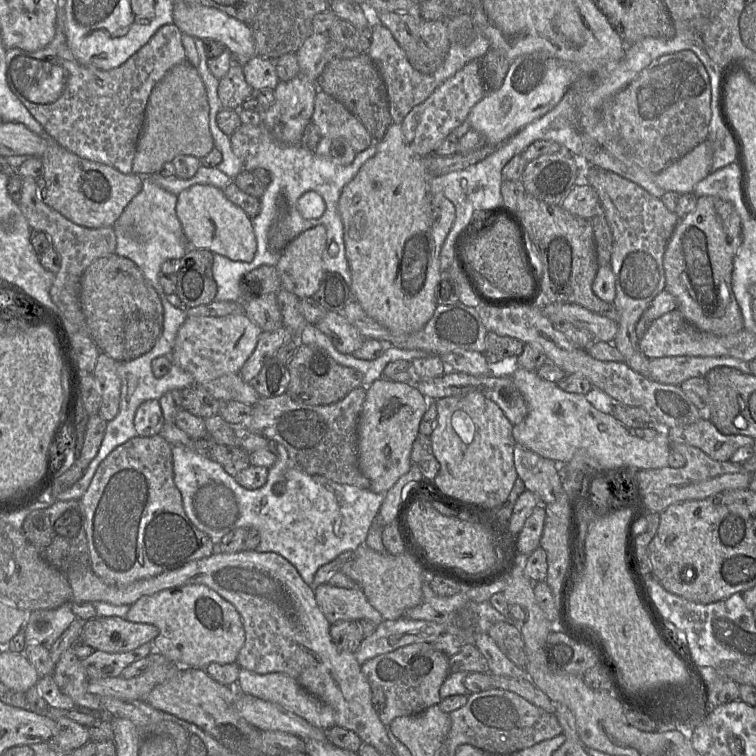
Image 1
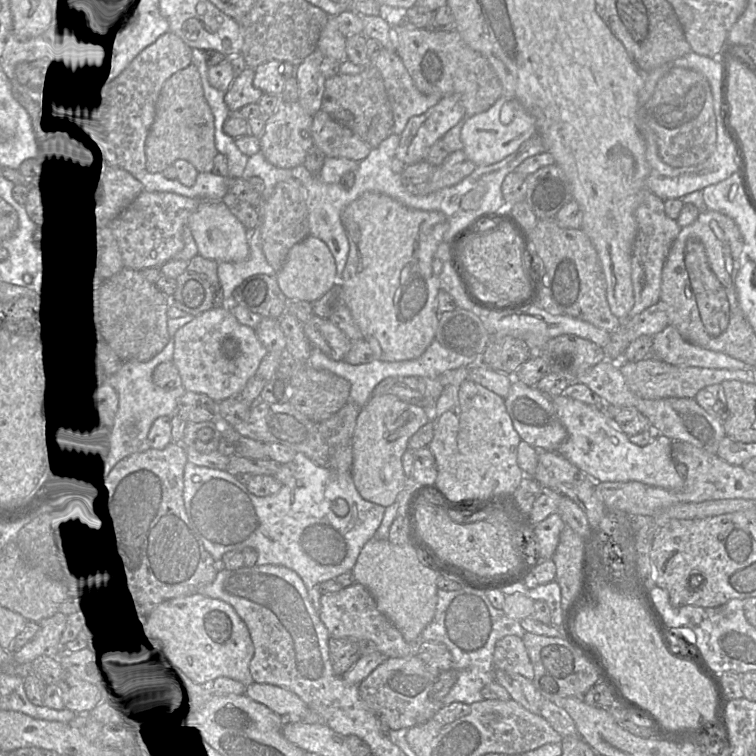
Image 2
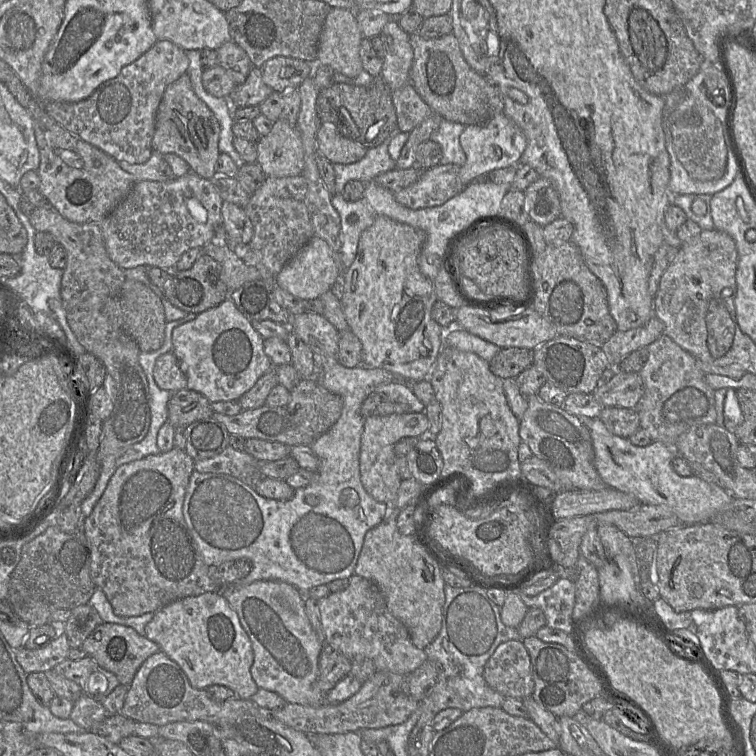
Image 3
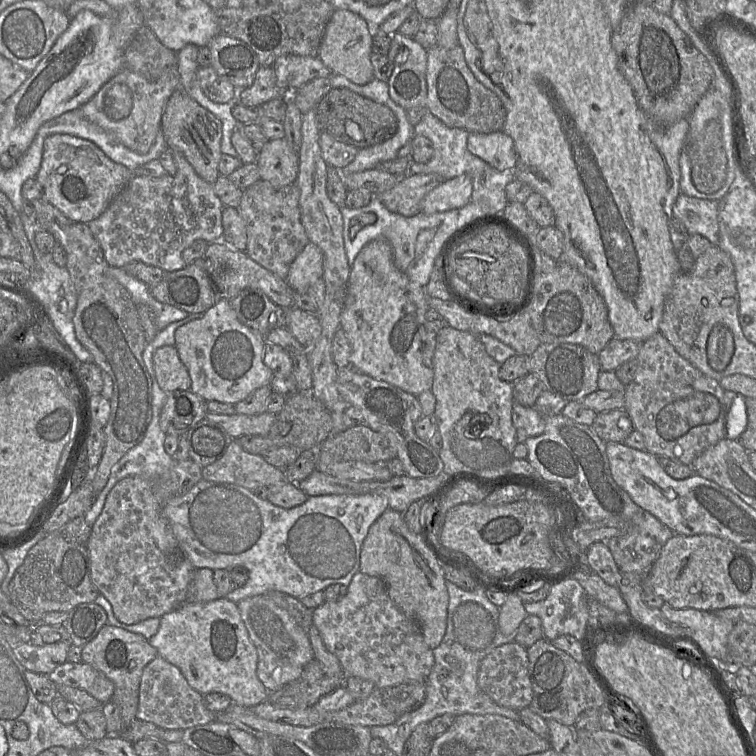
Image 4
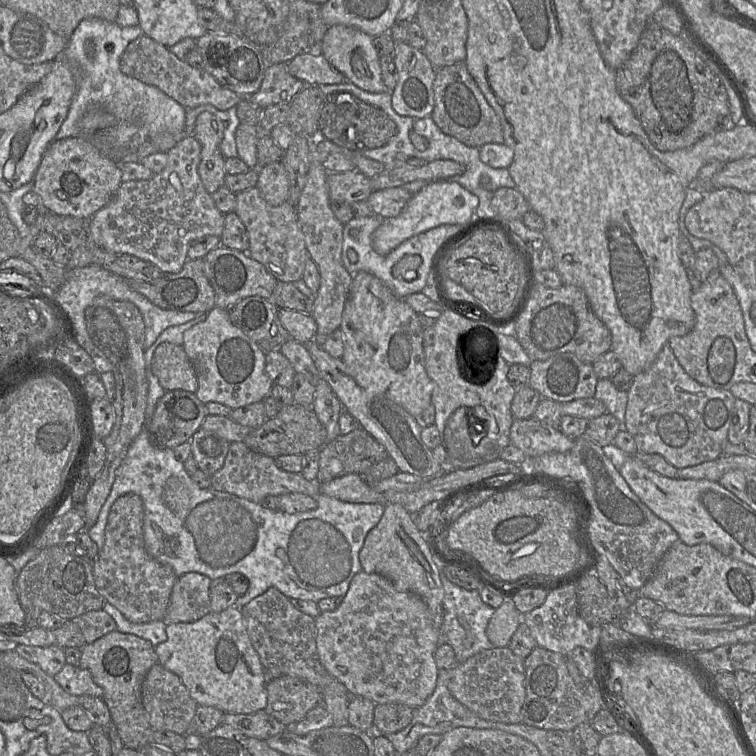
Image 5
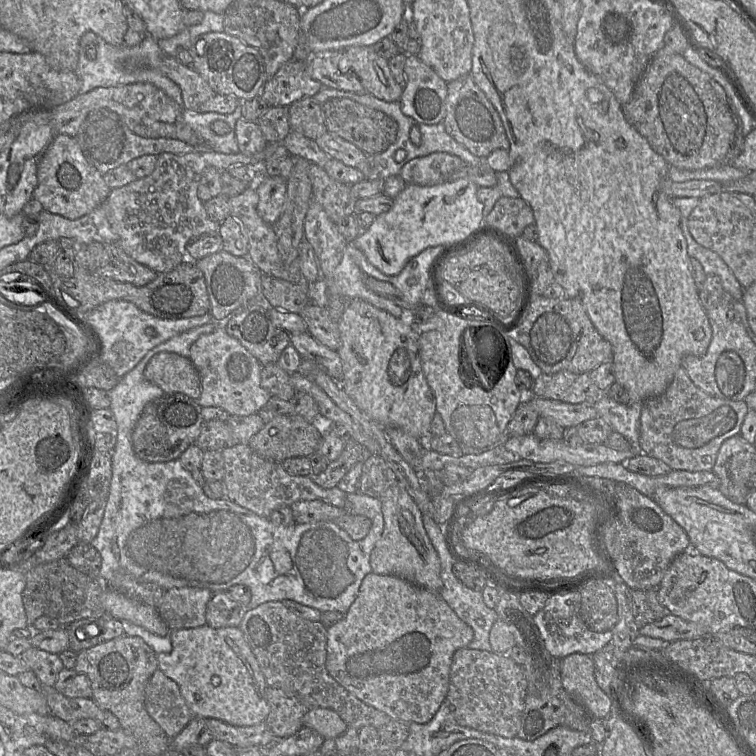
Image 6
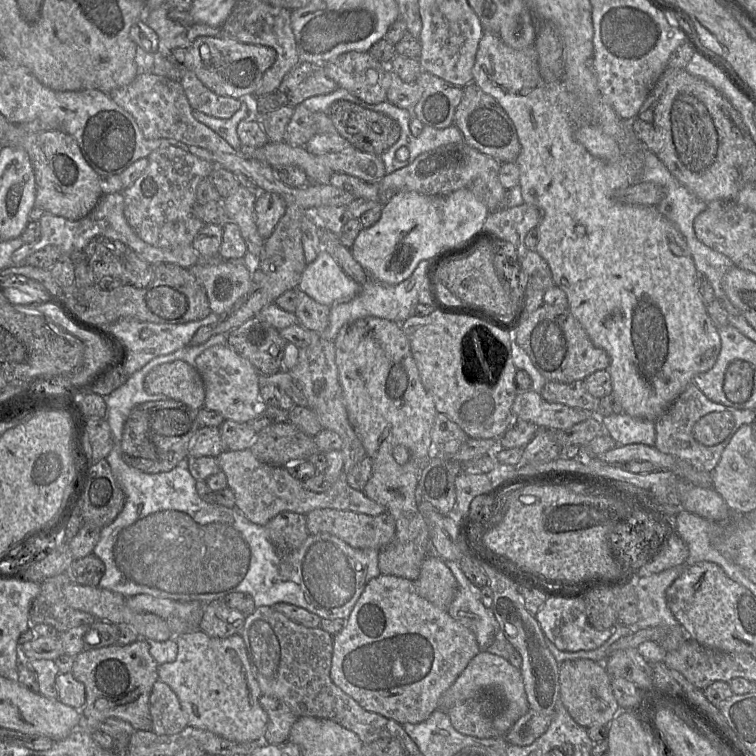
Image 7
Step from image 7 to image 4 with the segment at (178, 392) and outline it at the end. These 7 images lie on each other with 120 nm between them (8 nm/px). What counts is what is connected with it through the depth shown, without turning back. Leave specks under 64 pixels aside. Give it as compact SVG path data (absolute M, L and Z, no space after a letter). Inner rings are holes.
M175 346L158 348L154 353L153 363L158 384L164 392L190 390L190 375Z

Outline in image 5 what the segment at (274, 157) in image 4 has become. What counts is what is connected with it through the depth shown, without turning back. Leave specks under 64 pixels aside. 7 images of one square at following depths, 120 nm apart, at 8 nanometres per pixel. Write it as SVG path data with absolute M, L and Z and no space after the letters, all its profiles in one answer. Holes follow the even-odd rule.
M273 162L259 168L256 187L272 206L279 206L287 201L289 178L282 162Z

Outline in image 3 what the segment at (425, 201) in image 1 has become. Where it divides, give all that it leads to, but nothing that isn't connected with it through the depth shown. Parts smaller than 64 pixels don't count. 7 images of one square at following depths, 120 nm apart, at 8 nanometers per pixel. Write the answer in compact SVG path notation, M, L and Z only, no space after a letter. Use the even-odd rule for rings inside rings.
M378 216L374 223L364 230L359 238L357 253L353 263L344 269L342 275L339 275L339 298L342 309L348 323L349 329L354 333L362 344L362 365L372 368L381 368L394 374L398 380L406 383L415 383L422 380L430 381L430 374L435 365L437 357L441 351L441 341L446 332L432 317L432 307L437 301L433 280L425 277L419 269L418 258L425 241L423 231L414 228L408 224L395 221L387 216Z

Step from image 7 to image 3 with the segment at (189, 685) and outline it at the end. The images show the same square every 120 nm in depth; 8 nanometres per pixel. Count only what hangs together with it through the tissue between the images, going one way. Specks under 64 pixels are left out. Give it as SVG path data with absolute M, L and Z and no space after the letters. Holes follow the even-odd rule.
M206 592L198 596L174 601L154 613L145 627L146 637L155 642L160 651L176 662L187 676L190 685L196 689L207 689L212 685L230 688L239 699L248 700L259 687L252 678L250 668L254 653L250 638L242 627L236 611L220 592Z

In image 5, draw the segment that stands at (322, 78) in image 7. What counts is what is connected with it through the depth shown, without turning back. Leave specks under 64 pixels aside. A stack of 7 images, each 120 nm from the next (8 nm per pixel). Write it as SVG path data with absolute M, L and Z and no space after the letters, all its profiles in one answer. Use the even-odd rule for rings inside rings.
M286 63L268 65L259 90L247 98L263 108L278 103L289 104L305 86L303 81L289 73Z

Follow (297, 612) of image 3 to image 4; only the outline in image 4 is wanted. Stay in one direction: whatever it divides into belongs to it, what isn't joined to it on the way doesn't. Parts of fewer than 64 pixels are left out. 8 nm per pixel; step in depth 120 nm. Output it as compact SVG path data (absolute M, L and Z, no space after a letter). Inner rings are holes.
M266 594L245 598L236 604L250 640L257 650L257 676L267 691L269 693L276 691L297 679L304 667L314 660L308 632Z

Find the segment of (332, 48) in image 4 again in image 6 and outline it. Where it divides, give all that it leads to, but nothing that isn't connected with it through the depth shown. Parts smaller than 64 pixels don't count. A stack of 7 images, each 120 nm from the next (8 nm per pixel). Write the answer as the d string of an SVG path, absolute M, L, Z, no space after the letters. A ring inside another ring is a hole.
M351 46L344 49L338 69L344 74L350 68L368 94L386 102L399 102L403 88L395 81L388 60L379 56L372 47Z

